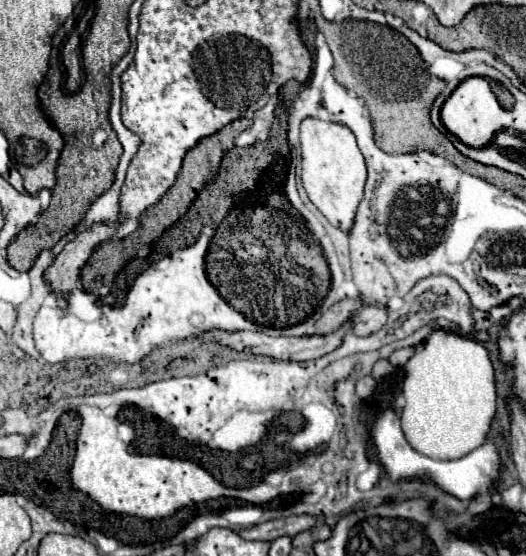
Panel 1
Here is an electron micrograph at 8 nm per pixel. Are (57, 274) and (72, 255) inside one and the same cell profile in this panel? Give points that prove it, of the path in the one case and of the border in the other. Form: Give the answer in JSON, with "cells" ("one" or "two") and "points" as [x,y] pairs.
{"cells":"one","points":[[66,266]]}

